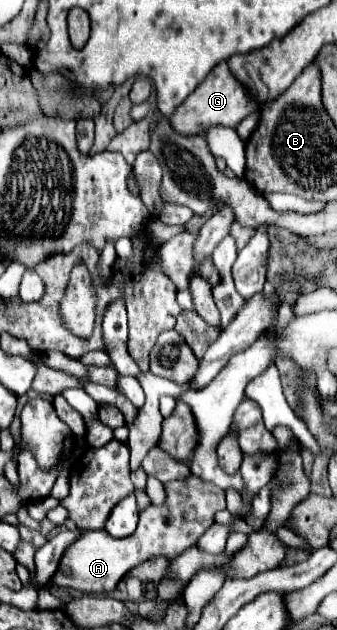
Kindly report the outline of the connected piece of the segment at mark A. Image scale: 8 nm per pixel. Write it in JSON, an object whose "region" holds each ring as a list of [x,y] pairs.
{"region":[[[193,475],[187,481],[171,481],[165,485],[167,501],[161,507],[149,505],[141,511],[139,525],[133,535],[113,539],[103,529],[83,531],[63,553],[59,569],[53,575],[53,585],[63,589],[75,589],[81,593],[107,593],[113,591],[121,577],[155,555],[175,557],[189,545],[193,545],[203,531],[213,523],[213,515],[225,509],[225,491],[213,483],[203,483]]]}

